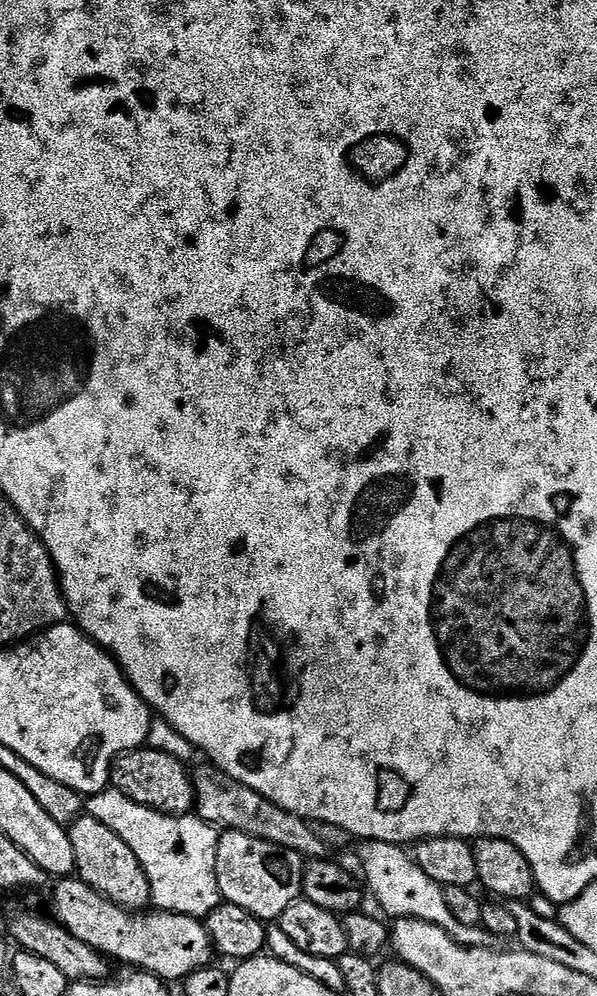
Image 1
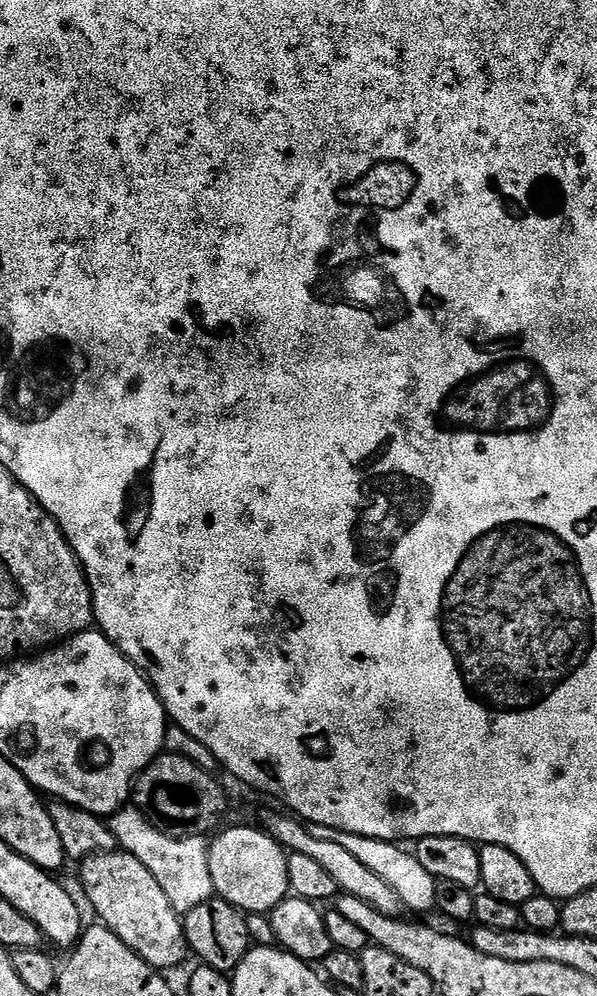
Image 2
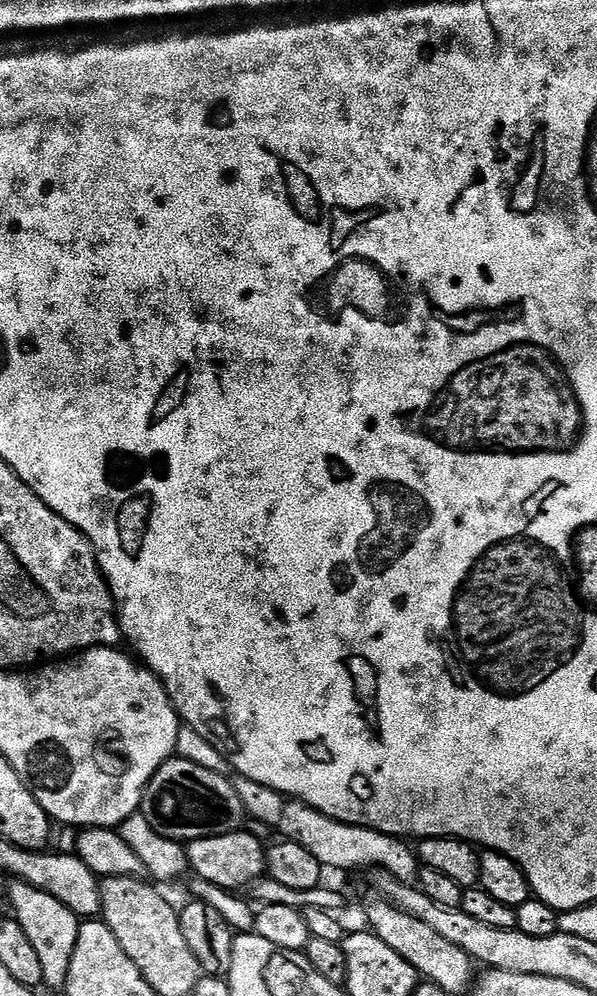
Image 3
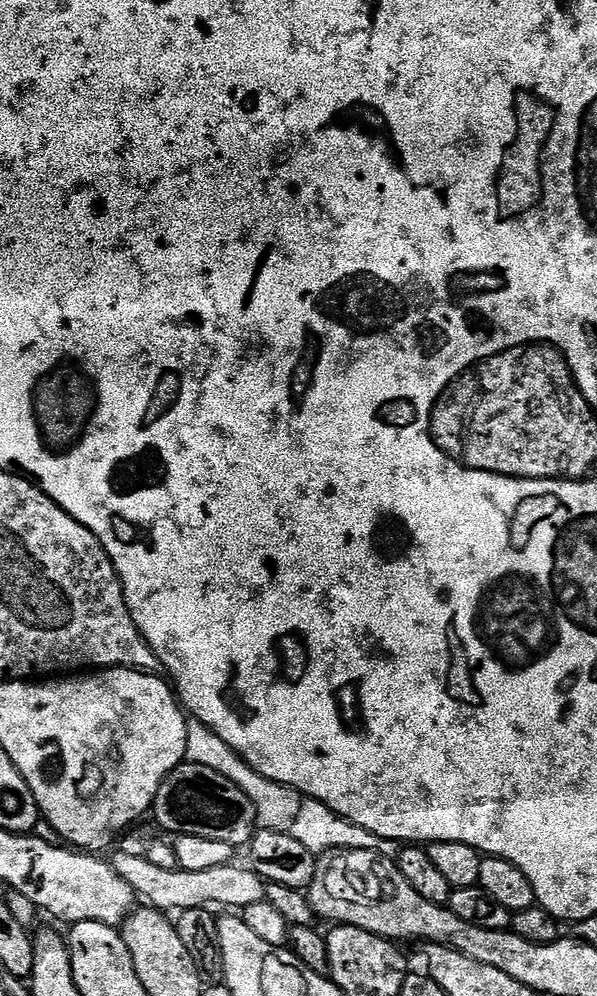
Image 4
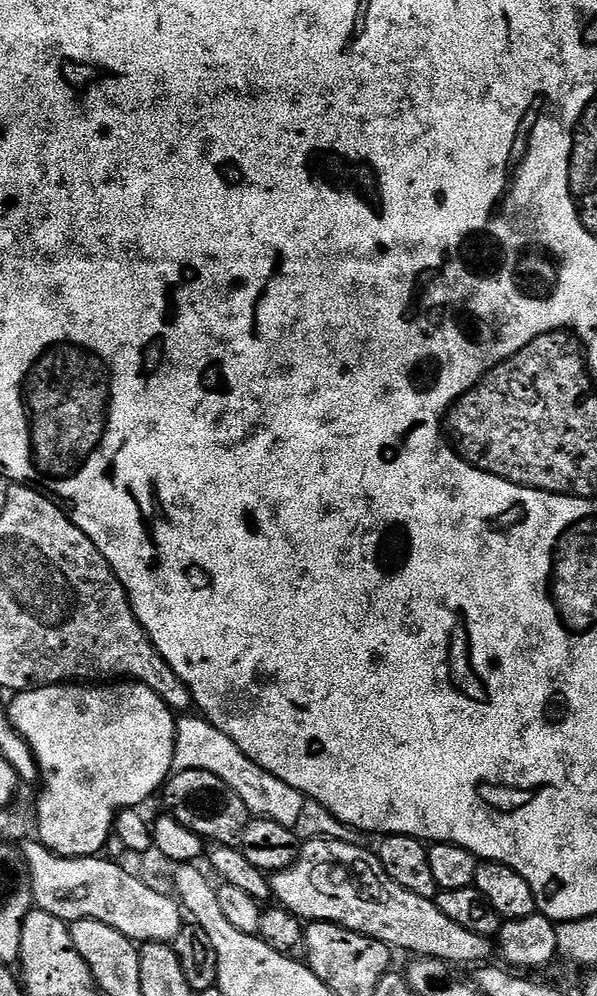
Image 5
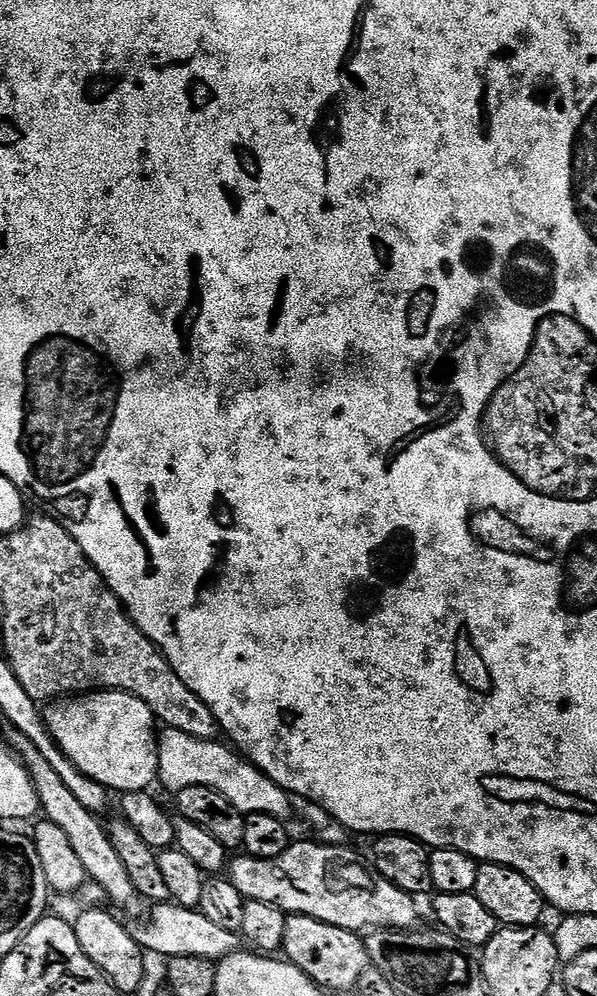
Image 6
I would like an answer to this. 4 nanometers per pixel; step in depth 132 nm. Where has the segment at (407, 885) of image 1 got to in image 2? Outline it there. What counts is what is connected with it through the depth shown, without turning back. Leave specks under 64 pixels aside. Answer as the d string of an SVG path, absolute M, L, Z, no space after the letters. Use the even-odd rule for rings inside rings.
M321 824L315 825L314 831L318 838L338 842L338 846L350 850L350 854L354 854L354 858L358 858L358 862L363 862L369 870L374 870L374 874L378 874L382 878L382 882L386 882L386 886L390 886L390 890L394 890L394 894L398 894L398 898L402 898L404 907L409 913L428 911L431 913L435 909L437 881L422 867L422 862L418 862L415 854L409 849L408 852L404 849L407 847L396 842L366 838L358 834L334 830Z

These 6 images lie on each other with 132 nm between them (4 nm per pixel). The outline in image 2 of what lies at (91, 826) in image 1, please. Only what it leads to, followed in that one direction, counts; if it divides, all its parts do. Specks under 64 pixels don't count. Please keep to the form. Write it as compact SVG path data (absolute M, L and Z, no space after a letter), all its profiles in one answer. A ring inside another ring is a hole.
M123 850L99 852L83 860L79 868L84 896L100 915L99 923L133 948L151 968L176 968L184 959L189 959L181 913L170 906L170 898L166 898L166 890L158 886L158 878L154 878L134 854Z

